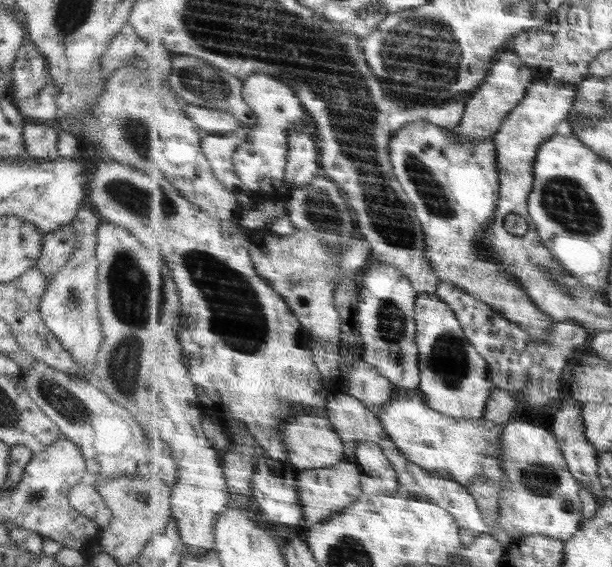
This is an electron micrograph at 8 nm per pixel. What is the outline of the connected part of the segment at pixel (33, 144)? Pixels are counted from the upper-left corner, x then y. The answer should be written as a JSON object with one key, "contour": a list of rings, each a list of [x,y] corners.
{"contour":[[[25,122],[24,146],[30,157],[40,160],[56,159],[58,156],[58,132],[44,123]]]}

